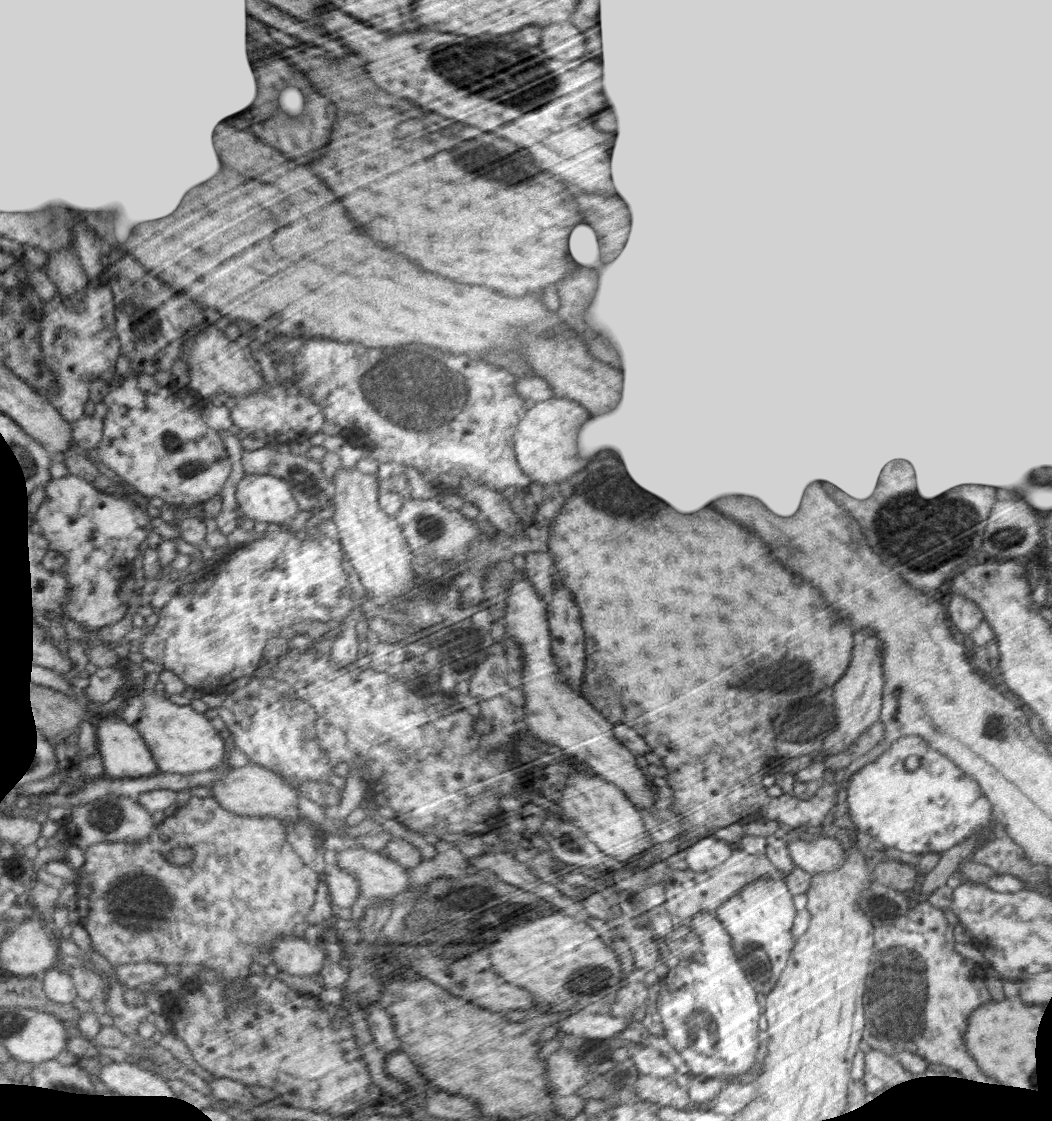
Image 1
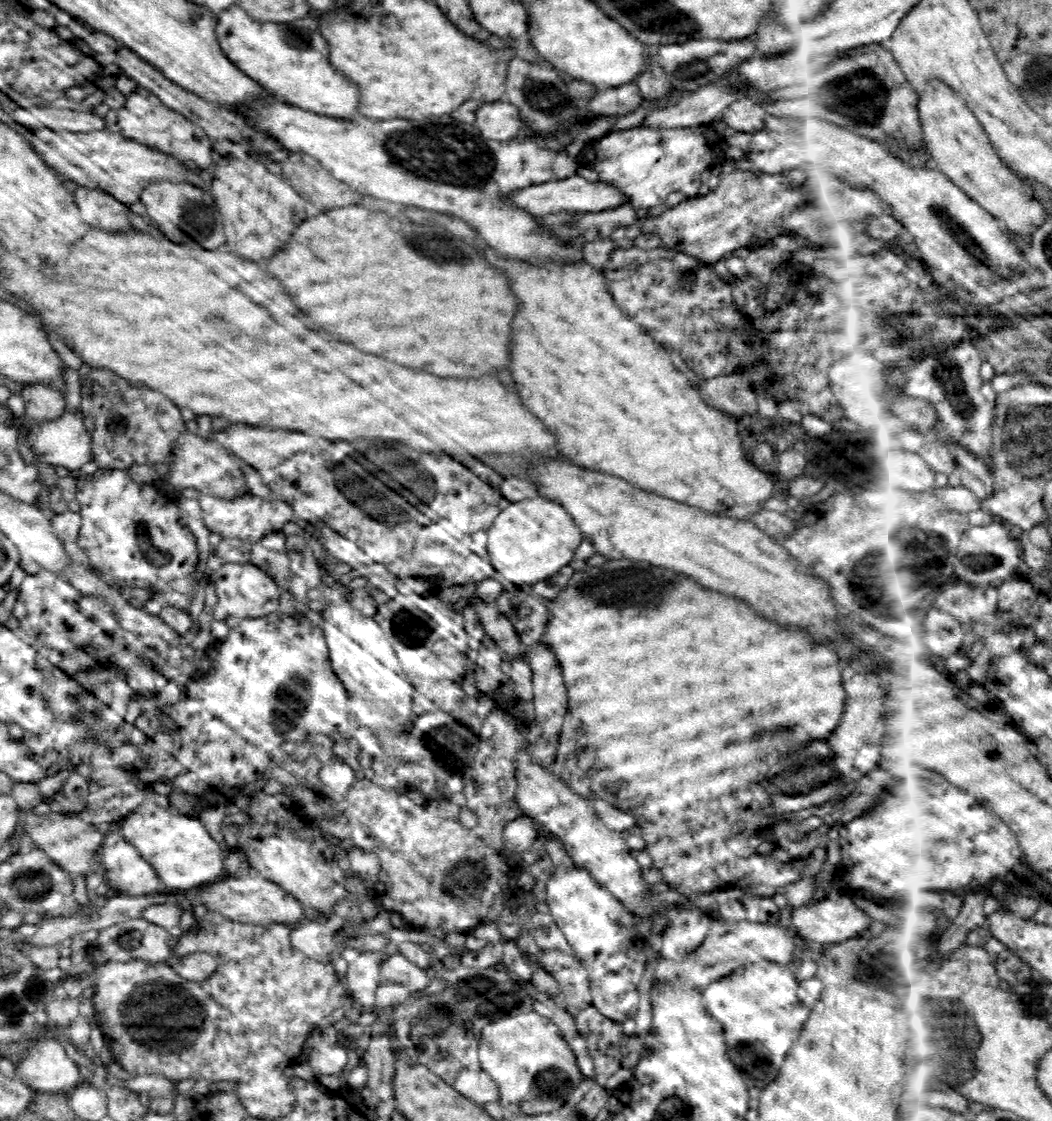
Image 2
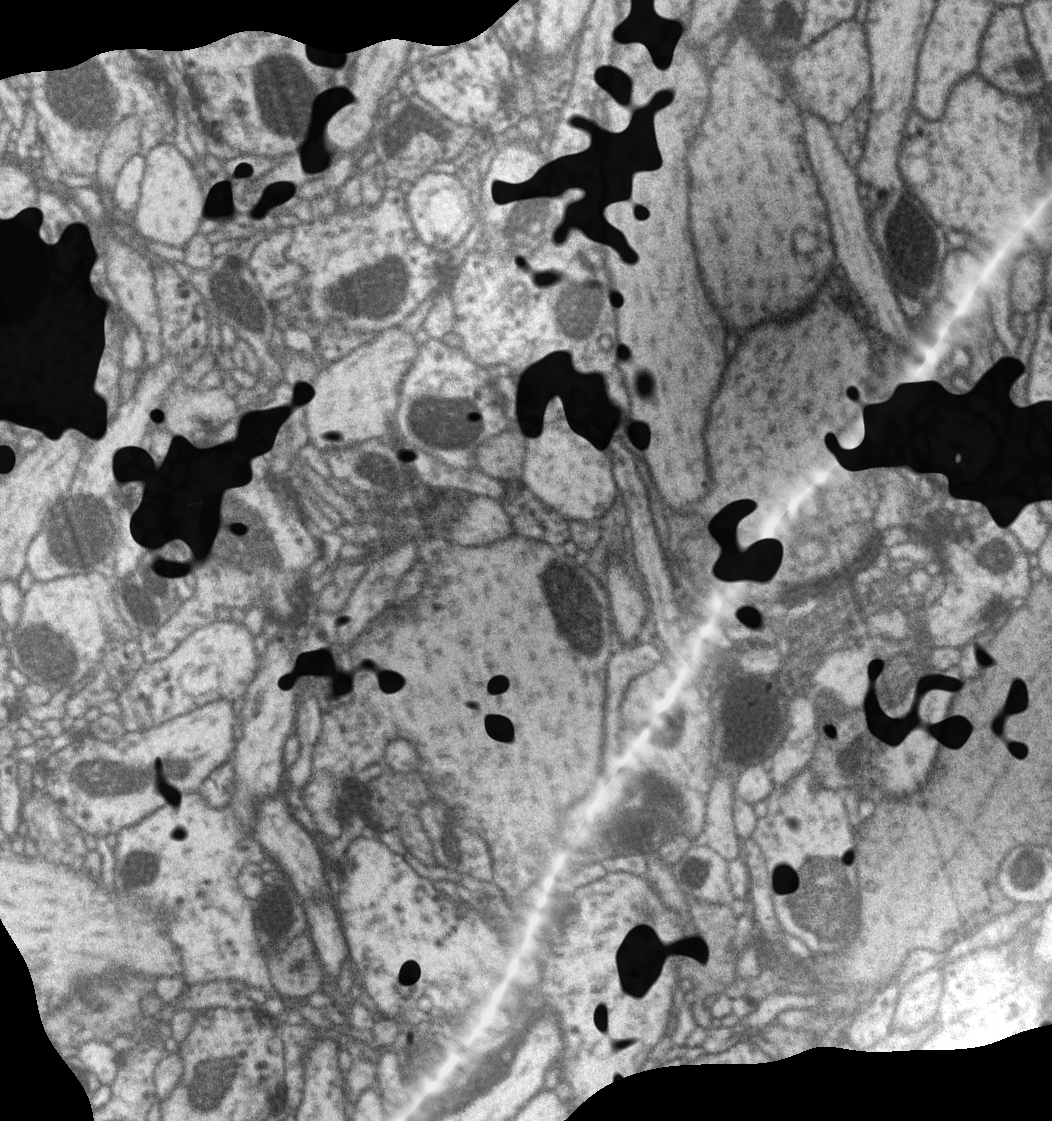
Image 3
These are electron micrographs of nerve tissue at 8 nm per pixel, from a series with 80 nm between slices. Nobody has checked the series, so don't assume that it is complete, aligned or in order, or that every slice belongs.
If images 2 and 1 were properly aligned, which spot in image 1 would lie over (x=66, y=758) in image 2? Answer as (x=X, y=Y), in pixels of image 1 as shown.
(x=69, y=645)

